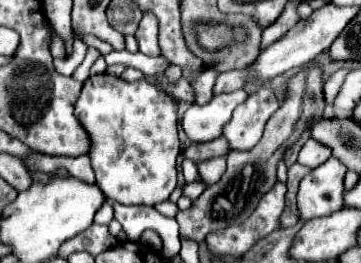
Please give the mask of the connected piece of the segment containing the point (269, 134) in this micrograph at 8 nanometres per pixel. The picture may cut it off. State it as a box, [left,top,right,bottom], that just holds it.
[176,65,326,243]

